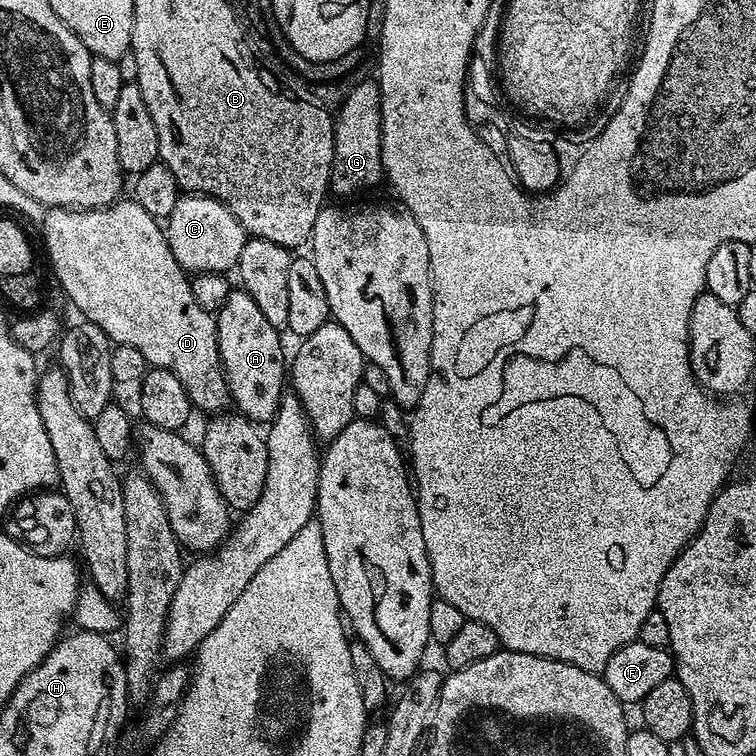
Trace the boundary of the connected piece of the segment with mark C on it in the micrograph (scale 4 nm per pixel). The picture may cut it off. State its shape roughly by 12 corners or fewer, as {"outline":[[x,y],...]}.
{"outline":[[181,195],[169,252],[189,274],[235,269],[244,227],[223,201]]}

